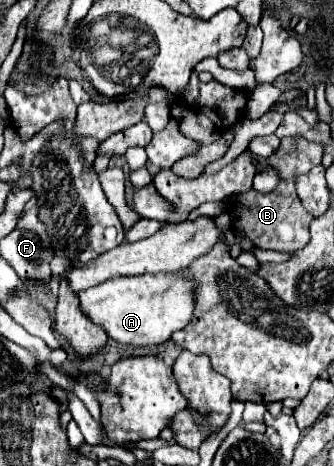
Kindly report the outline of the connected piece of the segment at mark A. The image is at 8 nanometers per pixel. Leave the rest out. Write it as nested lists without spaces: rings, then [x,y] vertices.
[[[144,273],[137,277],[109,279],[97,287],[79,291],[79,305],[83,315],[99,325],[113,341],[127,345],[159,345],[171,337],[171,333],[183,329],[189,323],[195,299],[191,299],[191,279],[183,279],[179,273]]]

